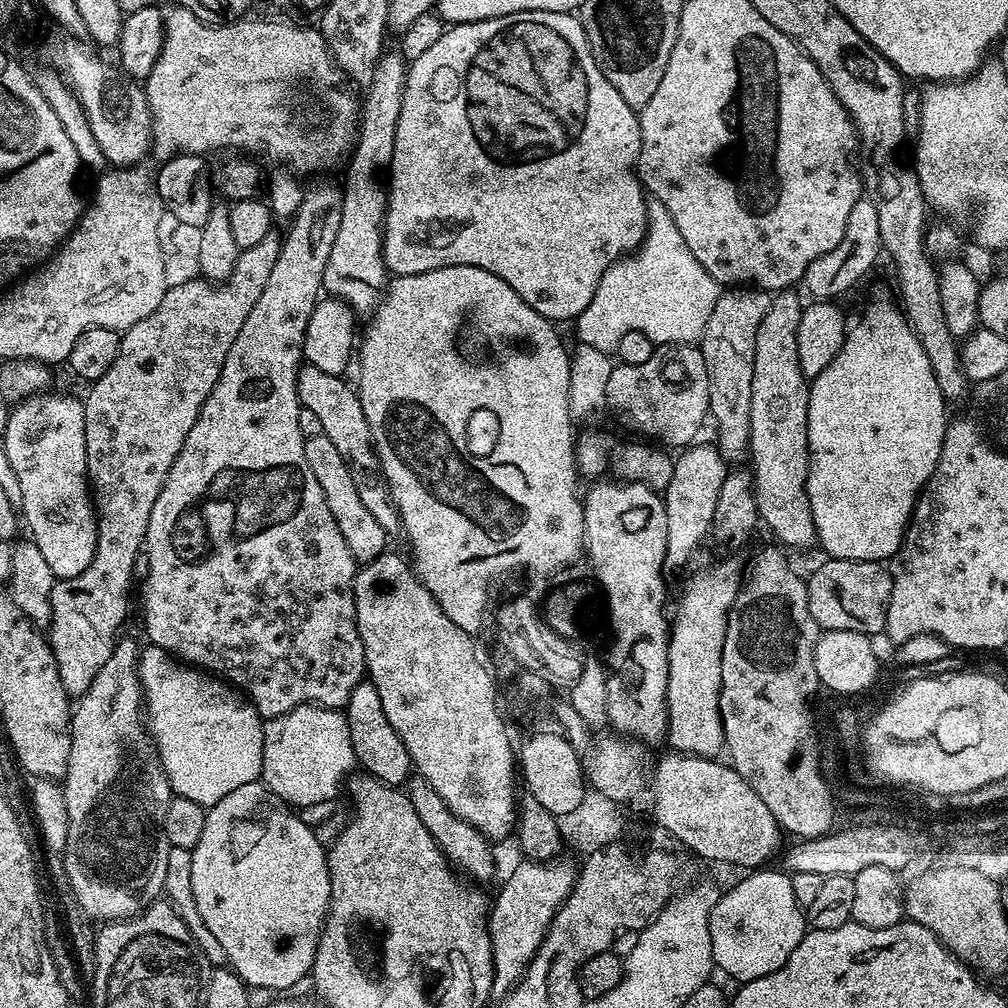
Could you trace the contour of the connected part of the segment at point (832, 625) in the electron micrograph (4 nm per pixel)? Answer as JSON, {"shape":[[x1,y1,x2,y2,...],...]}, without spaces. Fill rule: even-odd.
{"shape":[[874,560,823,561,807,577,808,605,814,622,823,631,854,630,865,634,884,632,884,619,888,613,892,573,883,563]]}

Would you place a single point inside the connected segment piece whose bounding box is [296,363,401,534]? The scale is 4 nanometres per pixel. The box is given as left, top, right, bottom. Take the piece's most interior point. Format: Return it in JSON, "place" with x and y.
{"place":[337,405]}

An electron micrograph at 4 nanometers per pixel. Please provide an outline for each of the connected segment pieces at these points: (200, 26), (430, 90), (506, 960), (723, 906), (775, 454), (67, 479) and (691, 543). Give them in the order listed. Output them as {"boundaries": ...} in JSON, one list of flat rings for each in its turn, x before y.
{"boundaries":[[[188,8,167,9,164,45,143,85,152,115,150,152,157,156,157,161,166,161,177,153,209,154,218,148,253,148,256,152,269,152,280,160,276,162,287,162,297,173,314,172,330,165,349,147,358,102,348,92,338,93,340,74,317,29,280,20,248,20,252,18,234,20,228,26,208,26,200,19]],[[519,12,509,16,499,16,489,20,479,20,469,24,453,24,422,54,422,58,411,61,408,64,408,80,404,83,404,97,402,98,402,110,398,114,398,126,396,127,396,141,392,150,392,162,390,165,390,179,386,184,388,194,388,209,384,212,384,267,389,273,397,276,409,276,410,274,426,274,426,270,438,270,442,266,478,266,482,270,490,270,490,274,498,274,502,282,514,286,518,298,526,302,526,306,534,306,538,314,553,322,560,320,575,321,577,316,590,306,590,298,594,298,594,290,598,290,598,282,602,282,602,274,610,265,616,263,625,254,635,253,644,241,644,231,648,225,648,205,646,192,636,174,636,158,640,151,640,117,637,109,626,106,626,98,606,82,606,78,600,72,598,62,594,62,592,51,588,45,588,39,584,33,584,27,580,25,579,15,571,12]],[[565,858,554,861,525,860,505,880,496,900,493,899,489,913,492,961,495,974,492,979,492,996,508,995,521,979,534,954,544,941,545,934,555,916,576,883,577,869]],[[771,868,761,870,752,870,744,876,728,893,717,895,716,904,712,907,710,914,710,942,712,943,712,963,717,969,720,968,735,982,743,982,745,980,753,980,754,978,766,978,766,974,774,974,774,970,778,970,785,962,786,958,790,958,790,954,794,954,794,946,798,946,802,942,806,931,806,912,801,908,800,903,794,898,794,886,792,885,792,877,783,870,774,872]],[[792,290,775,293,758,326,748,442,750,460,752,458,752,493,756,495,759,519,781,540,779,543,785,549,808,548,816,544,816,527,806,494,809,385,798,366,798,318,802,318,802,300,794,293]],[[52,395,29,398,9,411,6,434,2,437,2,455,10,462,22,490,22,502,18,508,27,531,28,528,32,531,30,540,42,552,54,576,60,580,69,580,82,574,96,553,96,510,88,483,83,399]],[[693,443,685,447,675,457,670,474,670,482,662,490,664,509,666,510,666,558,665,569,680,568,688,560,688,555,700,544,703,536,709,535,714,506,718,506,718,494,722,490,722,482,729,473,726,461,717,445]]]}

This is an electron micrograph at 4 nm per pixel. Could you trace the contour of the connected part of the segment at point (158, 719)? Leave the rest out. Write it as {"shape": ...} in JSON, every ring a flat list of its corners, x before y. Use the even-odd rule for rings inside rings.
{"shape":[[148,646,145,652,143,649,139,653,138,671,140,686,144,690,148,731,175,795,190,798,190,802,211,806,222,802,226,794,234,794,238,786,254,784,260,780,264,749,262,717,235,687,215,675,181,662,155,646]]}

